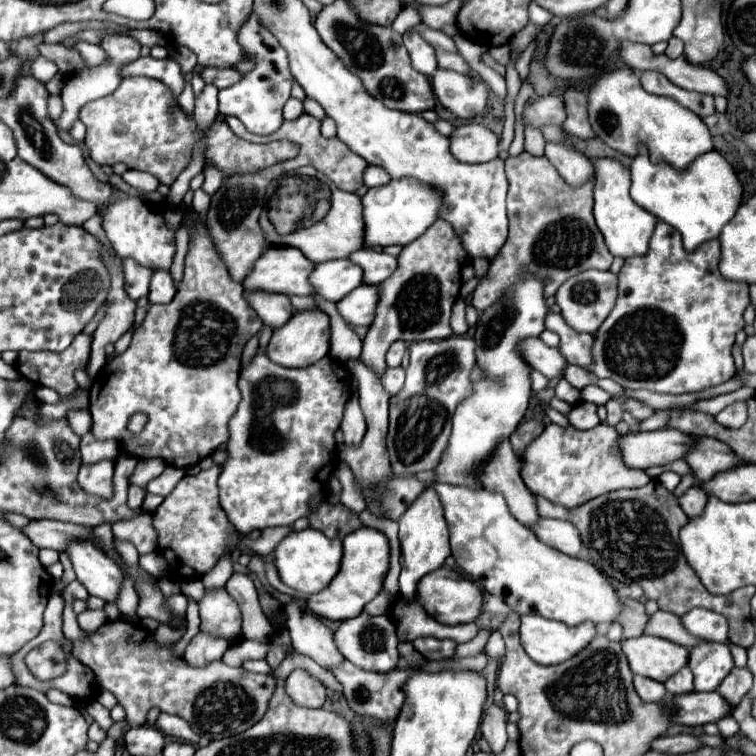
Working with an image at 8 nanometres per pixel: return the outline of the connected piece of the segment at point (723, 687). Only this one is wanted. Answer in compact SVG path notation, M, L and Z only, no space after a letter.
M733 667L731 673L723 679L723 683L717 687L717 691L735 707L739 705L741 697L751 689L753 685L753 673L747 667Z

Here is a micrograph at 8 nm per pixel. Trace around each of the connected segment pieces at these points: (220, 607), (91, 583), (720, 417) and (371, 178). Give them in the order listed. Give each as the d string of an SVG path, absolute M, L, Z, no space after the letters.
M205 589L205 595L197 601L201 633L211 633L213 637L233 639L243 635L241 631L241 611L227 589Z
M73 541L67 547L67 553L77 573L77 581L83 583L89 595L103 599L105 603L117 603L125 579L123 571L103 551L87 541Z
M731 405L715 415L715 421L727 429L739 429L745 423L745 419L747 419L747 411L745 409L731 409Z
M369 165L365 170L363 181L365 186L372 188L385 185L385 183L389 183L391 179L389 179L389 175L385 173L383 167L373 167L373 165Z

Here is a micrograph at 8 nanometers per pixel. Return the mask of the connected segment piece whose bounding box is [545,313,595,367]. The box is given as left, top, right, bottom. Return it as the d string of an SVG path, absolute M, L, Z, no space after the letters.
M547 313L545 327L555 331L561 337L559 349L565 353L565 357L571 365L591 367L595 363L593 361L593 341L595 341L593 335L571 329L561 313Z

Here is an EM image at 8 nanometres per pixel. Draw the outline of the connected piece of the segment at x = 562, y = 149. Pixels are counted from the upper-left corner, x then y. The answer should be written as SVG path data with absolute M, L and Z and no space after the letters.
M547 143L545 145L545 157L553 163L553 167L559 171L559 175L571 187L585 185L593 177L593 169L591 169L589 159L575 149L567 149L565 145Z

